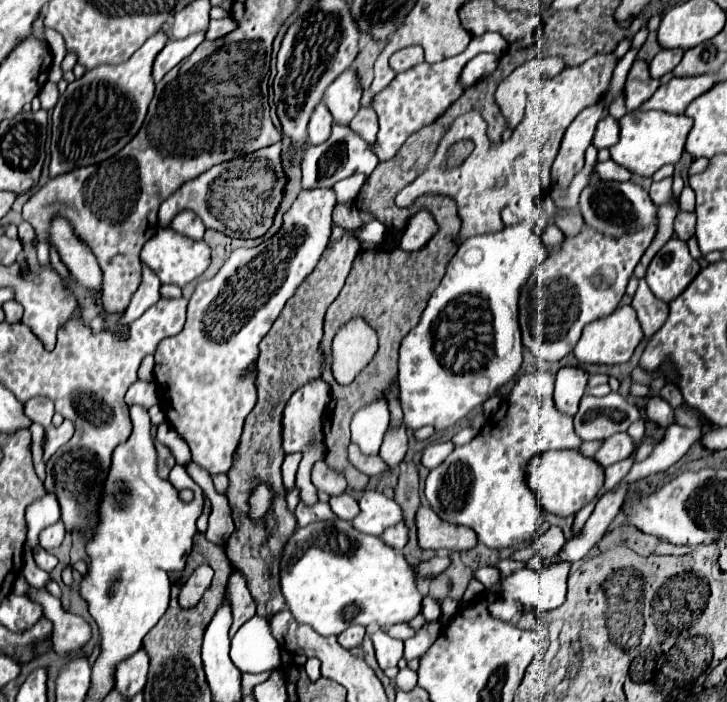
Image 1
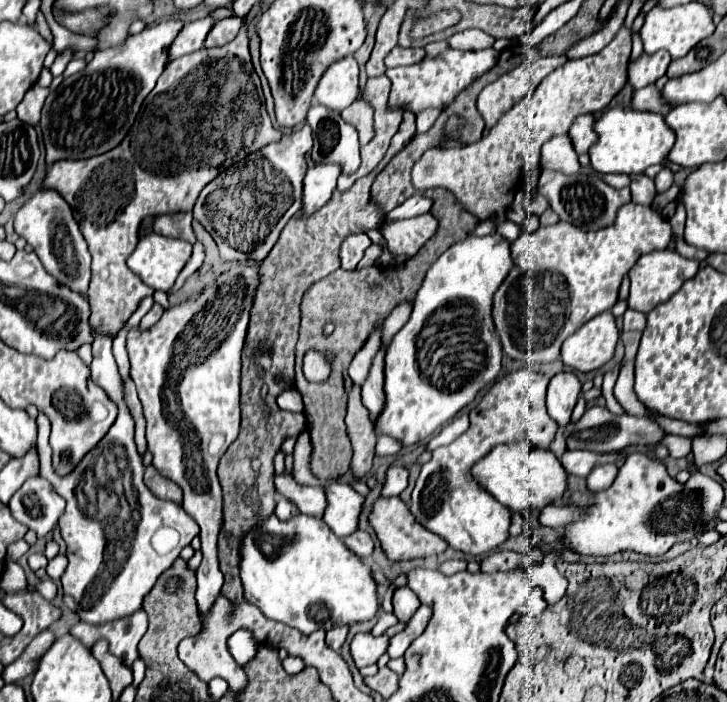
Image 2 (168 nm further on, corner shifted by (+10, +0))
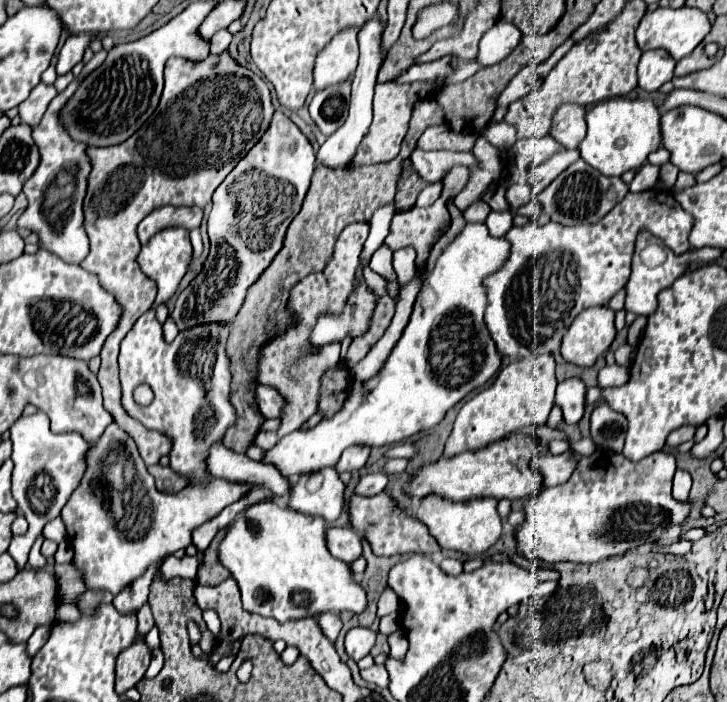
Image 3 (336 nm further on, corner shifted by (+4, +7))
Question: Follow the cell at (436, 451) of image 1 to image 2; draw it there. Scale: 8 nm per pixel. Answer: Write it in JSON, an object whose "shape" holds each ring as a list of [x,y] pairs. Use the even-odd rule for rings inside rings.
{"shape":[[[390,467],[386,471],[386,481],[380,491],[380,497],[392,497],[400,495],[408,485],[408,471],[404,467]]]}

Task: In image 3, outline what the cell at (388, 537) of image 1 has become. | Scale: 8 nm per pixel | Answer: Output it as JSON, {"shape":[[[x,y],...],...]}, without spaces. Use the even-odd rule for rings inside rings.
{"shape":[[[328,528],[326,542],[332,556],[344,562],[354,562],[362,556],[362,540],[352,528]]]}

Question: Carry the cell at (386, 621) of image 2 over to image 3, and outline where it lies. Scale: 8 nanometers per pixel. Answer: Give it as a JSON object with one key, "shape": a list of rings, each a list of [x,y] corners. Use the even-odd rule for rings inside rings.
{"shape":[[[386,588],[378,602],[378,618],[386,616],[390,612],[396,612],[396,610],[398,610],[398,596],[392,592],[392,588]]]}

